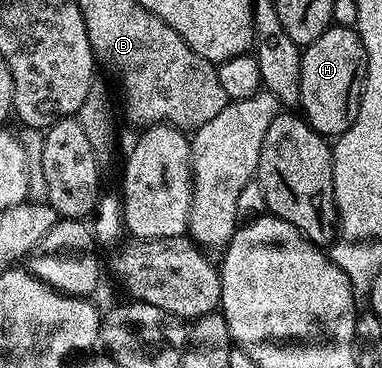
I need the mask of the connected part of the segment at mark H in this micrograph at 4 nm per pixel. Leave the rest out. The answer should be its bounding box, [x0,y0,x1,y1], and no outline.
[299,25,365,137]

